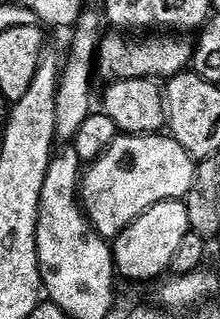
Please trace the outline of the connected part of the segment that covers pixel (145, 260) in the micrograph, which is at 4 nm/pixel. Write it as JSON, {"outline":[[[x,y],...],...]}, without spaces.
{"outline":[[[181,199],[160,201],[152,205],[124,233],[113,240],[114,265],[119,276],[126,279],[154,279],[157,275],[165,276],[170,271],[172,261],[184,245],[184,237],[191,234],[188,221],[188,209]]]}

